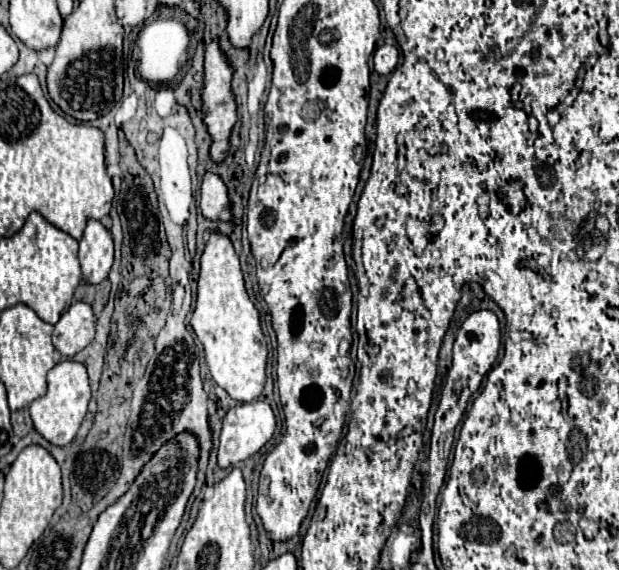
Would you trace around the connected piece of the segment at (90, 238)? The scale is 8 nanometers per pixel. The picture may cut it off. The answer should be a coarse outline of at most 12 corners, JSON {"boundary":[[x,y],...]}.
{"boundary":[[90,219],[80,239],[80,265],[92,285],[108,277],[110,231]]}

